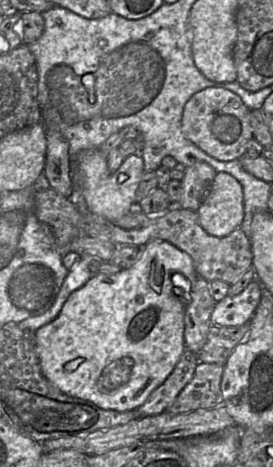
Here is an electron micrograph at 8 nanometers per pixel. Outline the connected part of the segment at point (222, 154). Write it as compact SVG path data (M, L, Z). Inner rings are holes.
M208 87L193 94L182 115L182 132L187 139L219 161L232 161L246 154L247 143L253 138L250 109L230 90Z

